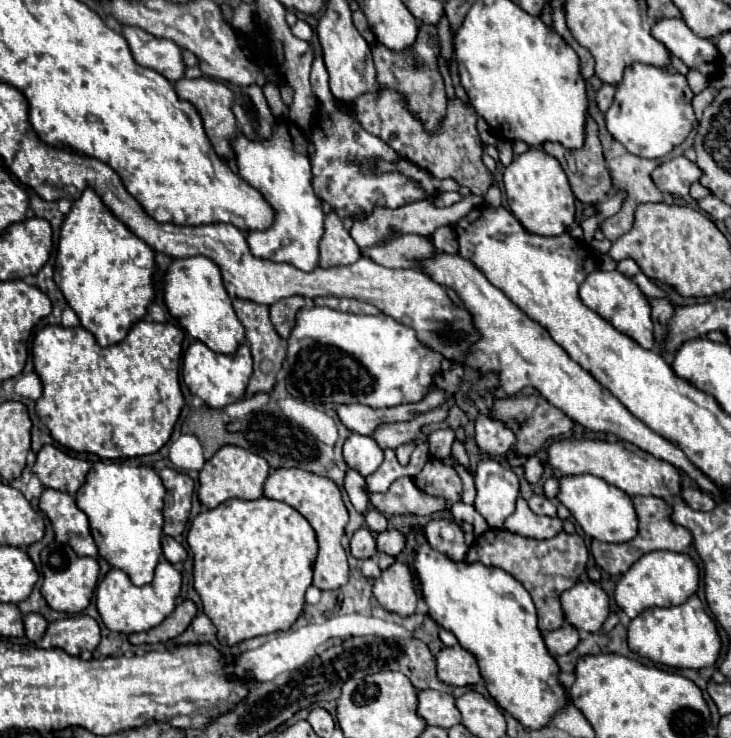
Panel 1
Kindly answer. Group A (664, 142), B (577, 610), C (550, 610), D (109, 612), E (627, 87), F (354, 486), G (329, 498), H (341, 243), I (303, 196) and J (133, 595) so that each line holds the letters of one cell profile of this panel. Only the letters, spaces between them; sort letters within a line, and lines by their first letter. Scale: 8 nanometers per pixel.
A E
B
C
D J
F
G
H
I

